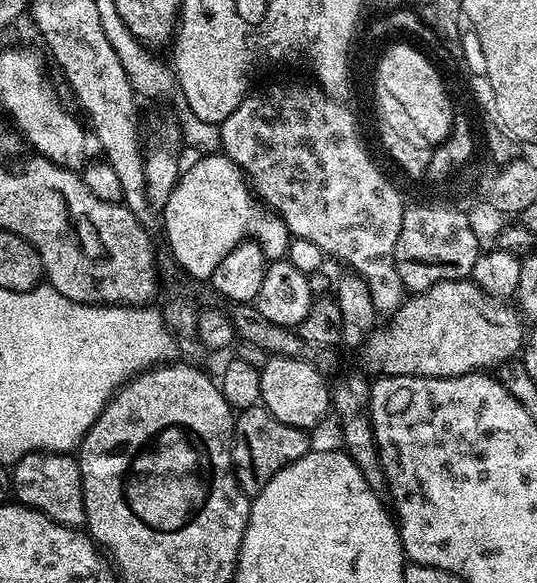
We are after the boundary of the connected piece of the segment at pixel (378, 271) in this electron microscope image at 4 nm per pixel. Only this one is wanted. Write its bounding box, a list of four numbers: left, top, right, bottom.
[219,83,406,314]

